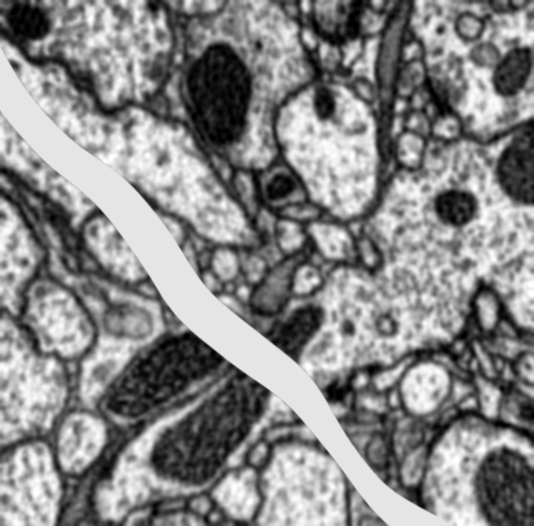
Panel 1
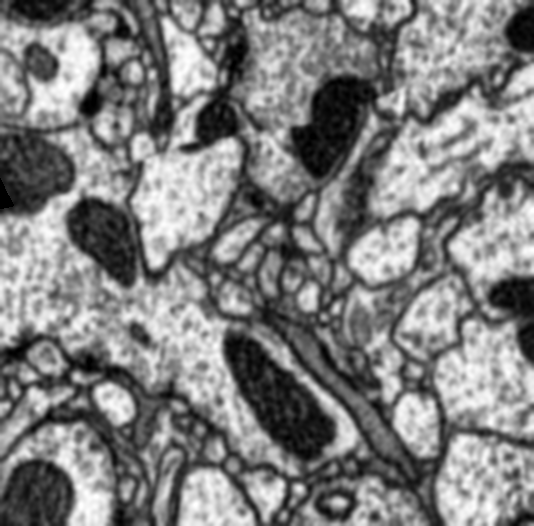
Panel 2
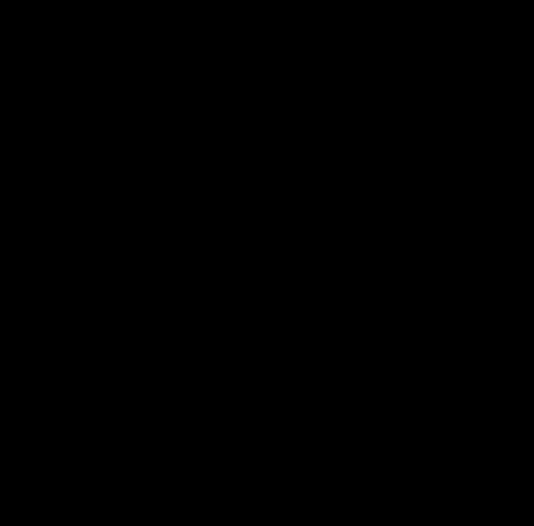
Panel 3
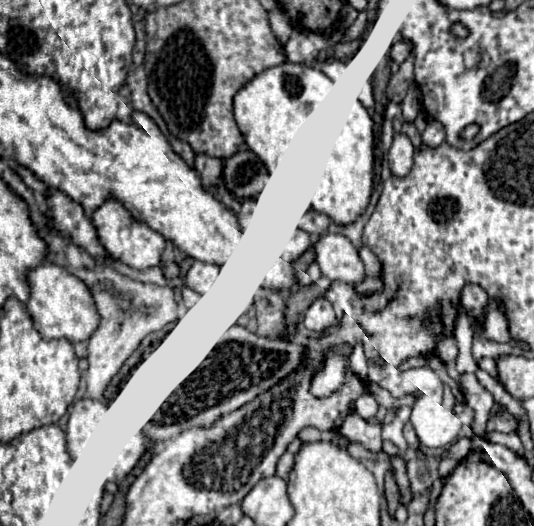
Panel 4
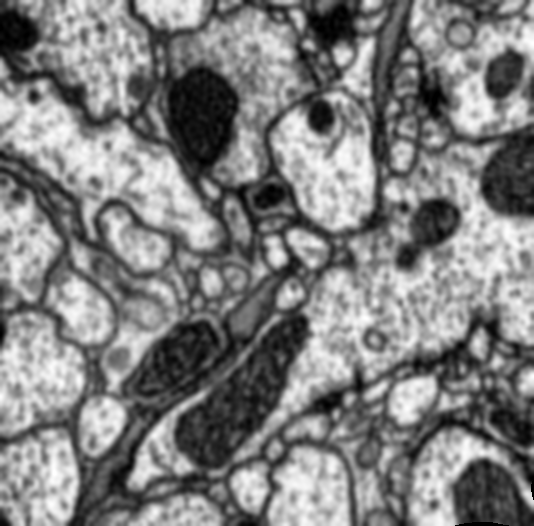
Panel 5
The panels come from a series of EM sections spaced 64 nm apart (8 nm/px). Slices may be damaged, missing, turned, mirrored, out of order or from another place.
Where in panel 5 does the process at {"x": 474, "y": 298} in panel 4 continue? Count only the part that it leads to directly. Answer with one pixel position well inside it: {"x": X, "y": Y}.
{"x": 479, "y": 344}

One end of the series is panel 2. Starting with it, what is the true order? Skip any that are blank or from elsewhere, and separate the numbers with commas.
2, 5, 1, 4

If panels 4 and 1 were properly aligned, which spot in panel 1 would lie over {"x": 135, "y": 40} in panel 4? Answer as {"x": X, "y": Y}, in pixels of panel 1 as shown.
{"x": 174, "y": 44}

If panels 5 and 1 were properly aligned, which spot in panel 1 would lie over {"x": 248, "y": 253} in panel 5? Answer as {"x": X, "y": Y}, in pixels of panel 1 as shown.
{"x": 261, "y": 241}

